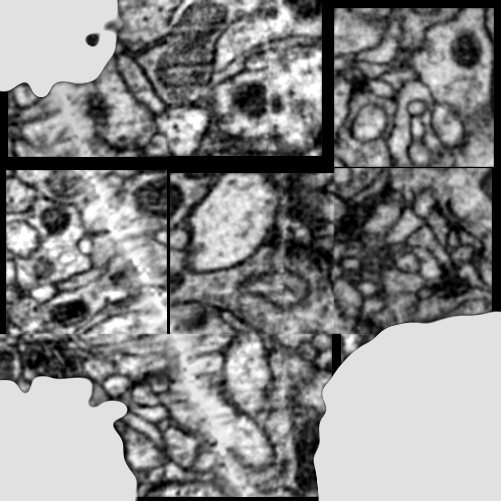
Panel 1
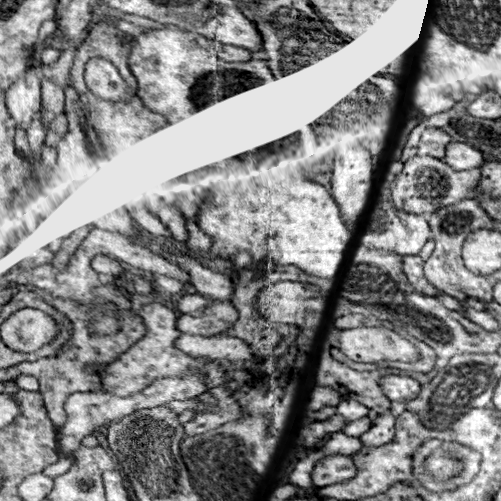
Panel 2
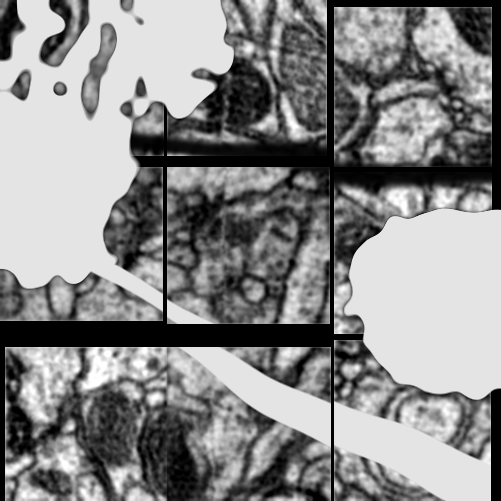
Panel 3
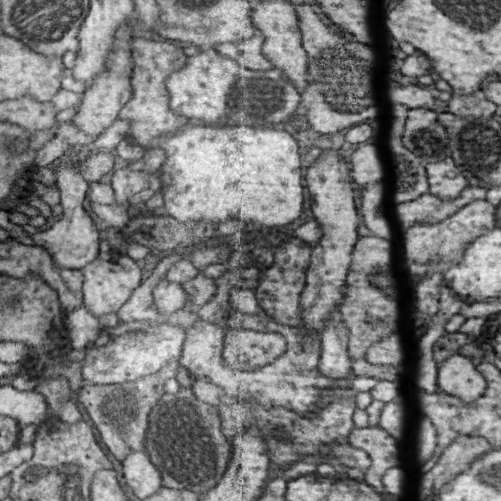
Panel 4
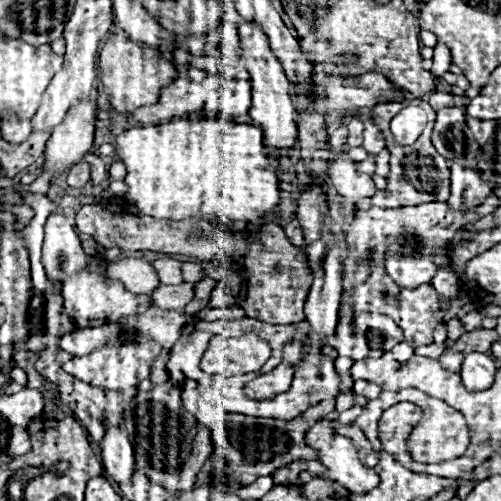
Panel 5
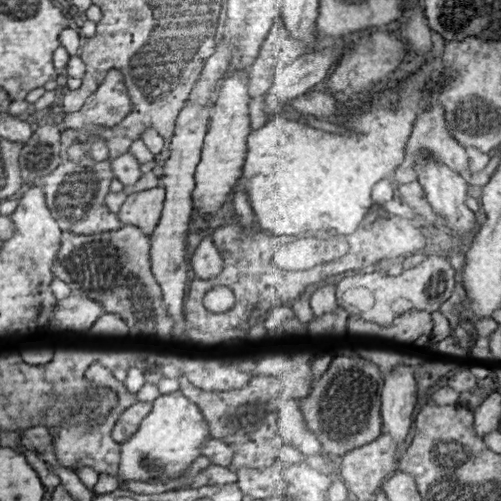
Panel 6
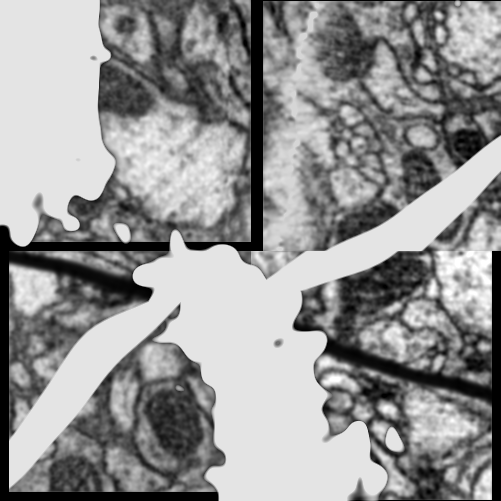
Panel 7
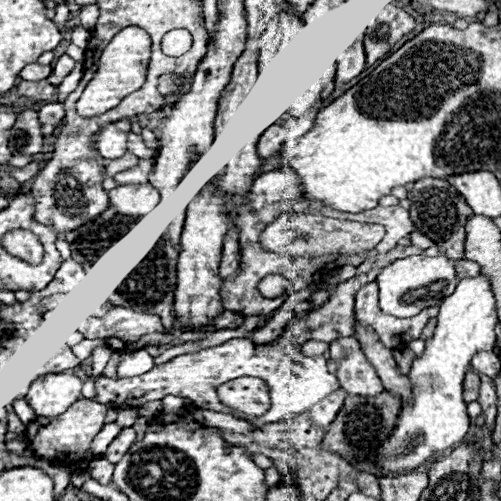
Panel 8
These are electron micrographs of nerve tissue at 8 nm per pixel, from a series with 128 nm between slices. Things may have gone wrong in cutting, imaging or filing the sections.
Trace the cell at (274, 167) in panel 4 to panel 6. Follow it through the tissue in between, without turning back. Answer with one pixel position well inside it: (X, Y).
(298, 177)

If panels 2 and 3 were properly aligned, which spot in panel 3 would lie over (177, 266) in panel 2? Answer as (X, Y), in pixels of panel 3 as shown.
(133, 200)

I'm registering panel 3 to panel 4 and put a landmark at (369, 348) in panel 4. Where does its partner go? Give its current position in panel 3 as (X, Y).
(349, 322)

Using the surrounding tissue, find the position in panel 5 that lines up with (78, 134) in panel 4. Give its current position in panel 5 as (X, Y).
(62, 136)

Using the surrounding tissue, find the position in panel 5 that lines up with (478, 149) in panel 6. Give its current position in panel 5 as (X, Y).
(20, 133)

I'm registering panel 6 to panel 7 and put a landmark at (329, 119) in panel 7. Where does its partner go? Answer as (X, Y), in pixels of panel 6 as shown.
(167, 145)

